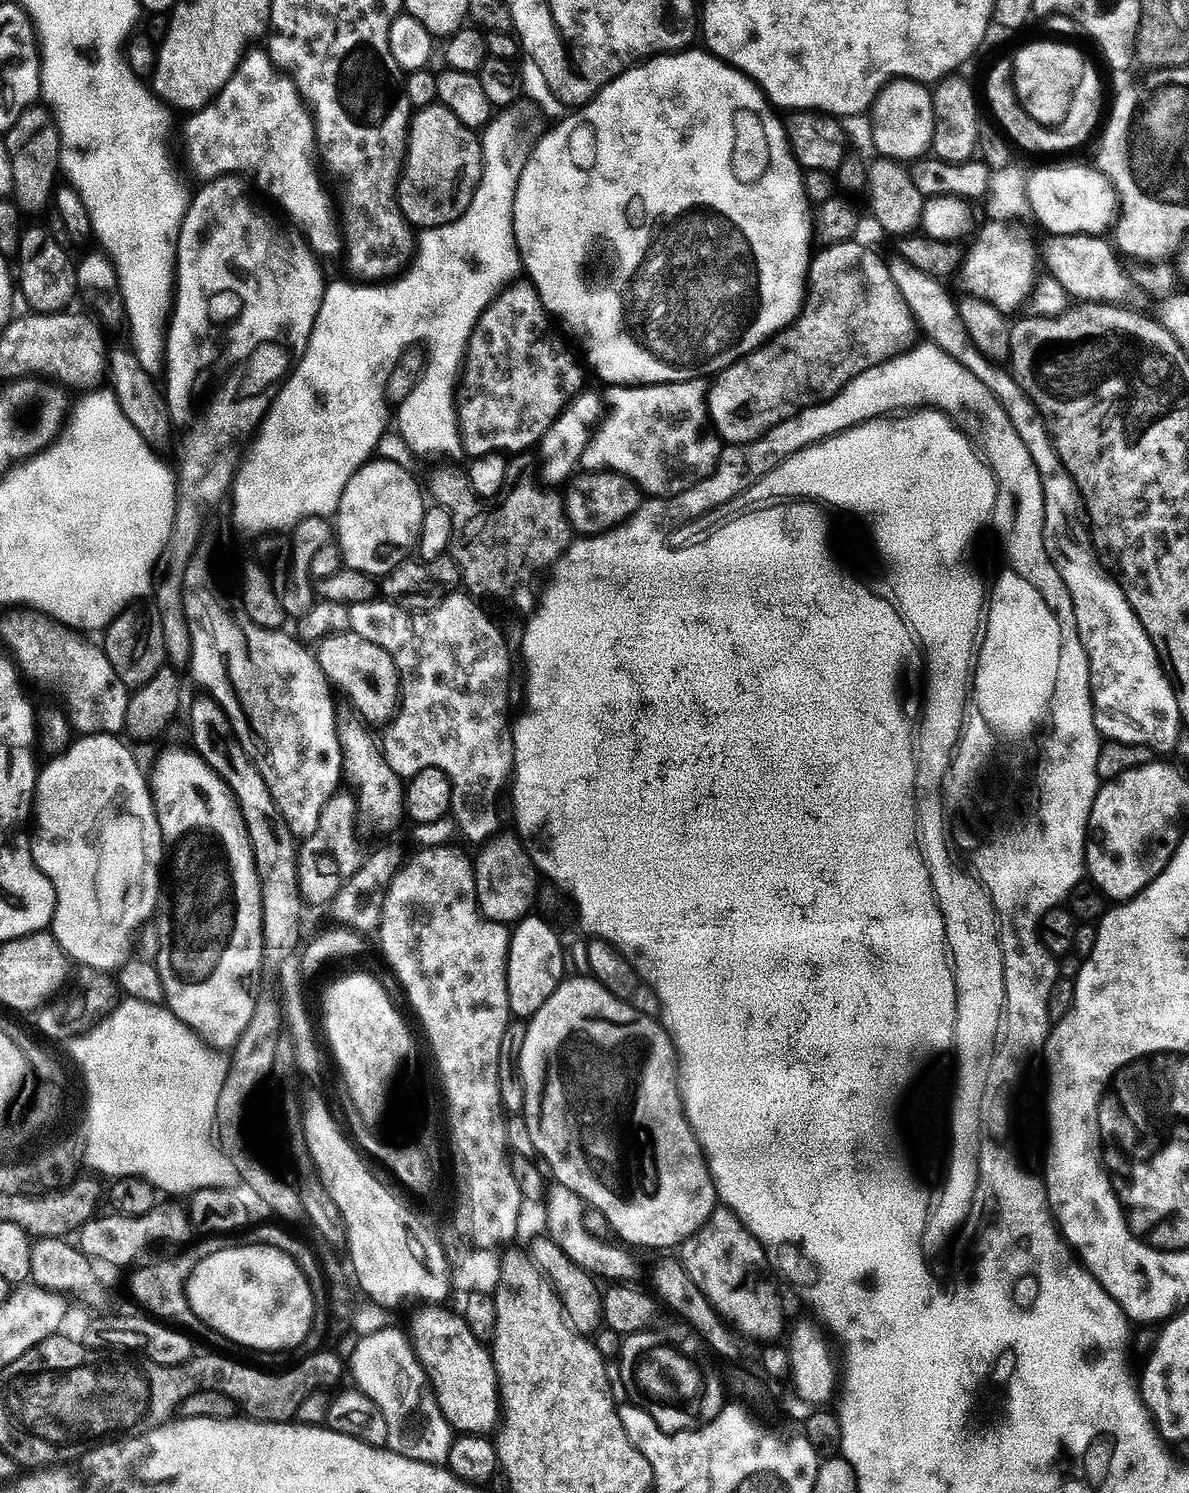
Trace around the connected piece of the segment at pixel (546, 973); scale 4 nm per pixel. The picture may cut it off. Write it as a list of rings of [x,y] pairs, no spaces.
[[[529,914],[508,937],[508,1010],[513,1017],[531,1018],[565,979],[564,948],[553,925],[539,914]]]

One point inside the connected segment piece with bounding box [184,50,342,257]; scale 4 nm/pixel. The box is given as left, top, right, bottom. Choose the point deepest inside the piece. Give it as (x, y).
(258, 127)

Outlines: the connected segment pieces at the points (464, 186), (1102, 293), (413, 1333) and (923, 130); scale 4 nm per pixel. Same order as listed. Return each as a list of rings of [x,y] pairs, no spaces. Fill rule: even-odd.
[[[439,102],[413,111],[408,151],[404,153],[400,183],[396,185],[396,201],[413,229],[441,227],[459,219],[474,198],[482,172],[480,136],[473,129],[458,122]]]
[[[1053,236],[1043,237],[1042,264],[1047,275],[1052,276],[1065,288],[1067,295],[1080,302],[1124,302],[1128,291],[1133,291],[1132,279],[1125,265],[1120,265],[1121,257],[1104,236]]]
[[[428,1302],[420,1306],[412,1316],[412,1321],[406,1324],[409,1340],[416,1352],[416,1358],[424,1367],[428,1383],[436,1396],[438,1406],[446,1418],[446,1422],[460,1434],[488,1434],[497,1427],[501,1415],[500,1397],[496,1386],[496,1364],[492,1361],[491,1351],[485,1341],[474,1338],[470,1326],[466,1326],[463,1315],[459,1311],[451,1312],[448,1308],[440,1308],[439,1303]]]
[[[897,78],[888,81],[872,102],[870,109],[873,146],[881,157],[901,162],[921,159],[931,149],[932,135],[936,132],[936,115],[932,109],[932,94],[918,80]]]

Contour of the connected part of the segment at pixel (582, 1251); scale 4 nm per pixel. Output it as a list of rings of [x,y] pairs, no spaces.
[[[555,1182],[549,1183],[543,1195],[542,1206],[544,1206],[543,1231],[556,1243],[558,1250],[562,1250],[566,1258],[570,1258],[570,1262],[582,1266],[582,1270],[586,1270],[594,1278],[601,1281],[608,1280],[604,1282],[631,1281],[636,1266],[631,1254],[628,1253],[631,1251],[619,1243],[607,1244],[606,1241],[599,1240],[594,1233],[588,1232],[588,1224],[584,1221],[586,1205],[583,1198],[574,1194],[574,1190]]]

